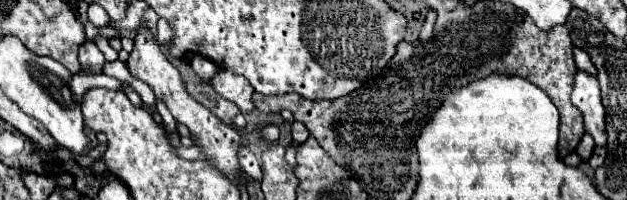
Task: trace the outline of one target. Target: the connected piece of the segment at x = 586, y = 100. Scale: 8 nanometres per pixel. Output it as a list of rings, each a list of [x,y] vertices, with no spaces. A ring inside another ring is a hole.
[[[584,70],[576,72],[572,104],[582,112],[584,128],[594,138],[596,146],[606,146],[606,130],[604,130],[604,110],[598,90],[596,76],[586,74]]]

